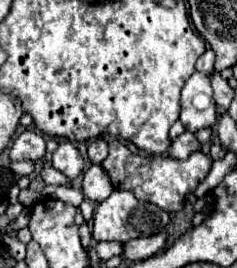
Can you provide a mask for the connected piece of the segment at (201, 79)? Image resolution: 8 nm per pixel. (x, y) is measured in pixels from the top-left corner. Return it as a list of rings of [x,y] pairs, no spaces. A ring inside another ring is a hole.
[[[192,74],[184,88],[182,88],[182,112],[180,112],[180,122],[188,132],[198,132],[202,128],[212,128],[216,124],[216,102],[212,98],[212,86],[208,84],[208,76],[204,74]]]

